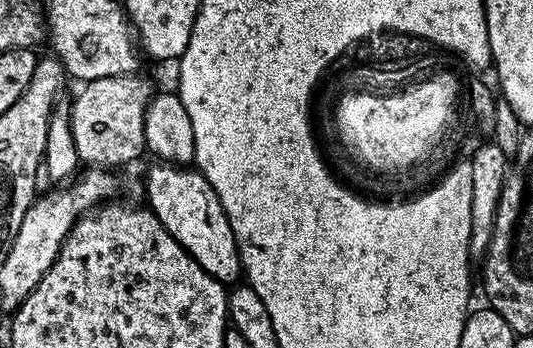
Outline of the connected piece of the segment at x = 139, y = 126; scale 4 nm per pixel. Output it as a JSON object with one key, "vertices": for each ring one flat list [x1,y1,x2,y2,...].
{"vertices":[[135,73,133,75,117,75,116,77,100,77,96,81,85,84,75,99,72,99,70,106,70,120,72,121,72,141,76,141,76,153,79,160,83,164,91,167,105,167,107,169,119,169,125,163,134,163,146,151,146,142,144,141,144,117,146,116,146,106,150,104,152,98,152,90,150,91,150,83,146,79,141,79,141,74]]}

